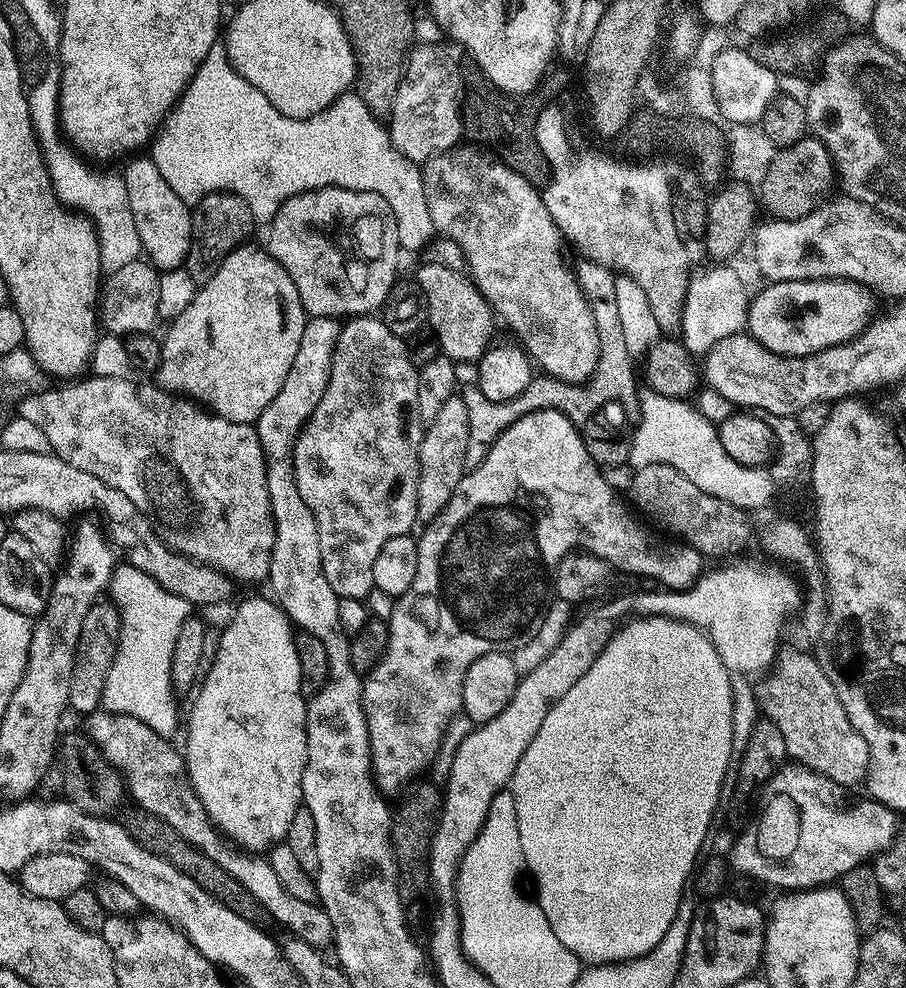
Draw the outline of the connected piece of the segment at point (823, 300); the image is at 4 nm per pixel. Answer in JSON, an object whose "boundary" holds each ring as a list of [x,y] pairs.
{"boundary":[[[777,280],[767,285],[760,293],[751,297],[748,305],[747,331],[760,344],[784,356],[809,356],[824,348],[833,348],[835,344],[844,344],[859,336],[874,319],[877,311],[873,289],[859,280],[795,280],[782,282]]]}

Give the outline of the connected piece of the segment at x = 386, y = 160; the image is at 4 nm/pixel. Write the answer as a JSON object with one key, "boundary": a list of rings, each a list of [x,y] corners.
{"boundary":[[[217,46],[210,50],[210,54],[206,54],[202,66],[196,71],[196,76],[188,84],[188,88],[183,95],[180,96],[180,101],[175,106],[174,115],[167,121],[163,132],[159,139],[151,145],[151,148],[153,148],[152,151],[150,151],[150,157],[152,161],[157,164],[158,170],[161,171],[163,178],[166,178],[166,182],[170,184],[174,193],[184,197],[185,203],[189,206],[195,206],[203,196],[209,196],[211,192],[232,192],[238,198],[242,198],[246,202],[246,206],[250,206],[253,221],[260,222],[260,220],[264,220],[264,222],[271,222],[276,216],[276,211],[280,209],[281,204],[283,204],[288,197],[295,195],[298,192],[305,192],[310,188],[318,188],[321,186],[357,188],[363,192],[376,192],[382,198],[386,198],[386,202],[390,206],[390,210],[396,219],[400,246],[405,253],[419,253],[426,245],[428,245],[429,241],[432,240],[434,236],[432,219],[430,218],[430,206],[426,202],[424,173],[421,165],[405,158],[403,154],[392,145],[392,138],[389,129],[385,127],[381,121],[377,120],[374,114],[370,114],[366,102],[362,102],[362,98],[356,95],[355,91],[349,90],[341,93],[341,95],[337,97],[328,108],[323,108],[321,112],[318,112],[313,116],[307,116],[306,118],[292,118],[286,114],[282,114],[270,102],[270,98],[266,98],[266,94],[254,90],[254,86],[250,86],[250,82],[246,82],[240,77],[238,73],[234,71],[231,62],[228,60],[228,53],[224,51],[223,47]]]}

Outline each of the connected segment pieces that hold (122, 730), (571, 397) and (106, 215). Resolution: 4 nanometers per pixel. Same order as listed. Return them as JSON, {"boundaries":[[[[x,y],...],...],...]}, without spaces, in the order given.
{"boundaries":[[[[95,710],[87,713],[88,728],[86,727],[86,735],[106,759],[108,763],[120,773],[125,785],[126,792],[129,797],[133,796],[135,803],[145,812],[156,815],[164,819],[198,851],[204,855],[208,855],[222,866],[234,878],[238,880],[250,893],[254,894],[258,902],[265,907],[269,917],[273,921],[275,919],[284,928],[289,928],[291,935],[298,940],[305,940],[310,946],[324,950],[333,943],[334,933],[332,930],[332,922],[326,910],[320,907],[319,903],[313,902],[311,899],[295,896],[290,894],[290,890],[286,890],[286,886],[282,886],[282,882],[278,882],[278,874],[274,874],[271,863],[267,859],[264,860],[260,856],[247,856],[244,852],[239,852],[239,847],[233,846],[218,831],[215,824],[206,814],[206,810],[202,806],[202,802],[198,798],[198,794],[192,788],[192,783],[188,780],[188,766],[184,762],[184,758],[179,747],[175,748],[169,737],[159,736],[154,730],[150,730],[150,726],[146,726],[146,722],[142,722],[133,716],[127,716],[122,712],[112,712],[109,710]]],[[[584,262],[581,265],[581,268],[578,268],[576,272],[577,279],[584,291],[584,295],[591,302],[592,313],[599,332],[601,349],[596,373],[586,387],[567,384],[555,376],[536,374],[533,375],[521,393],[528,396],[528,392],[536,392],[536,388],[540,388],[540,384],[552,384],[552,388],[548,388],[548,392],[552,392],[552,399],[556,404],[561,403],[566,398],[564,412],[573,422],[586,421],[600,409],[603,409],[600,407],[605,403],[608,404],[618,400],[621,408],[627,413],[626,418],[630,422],[629,425],[635,426],[641,420],[640,386],[636,382],[636,370],[634,368],[636,360],[627,349],[626,341],[623,338],[622,321],[618,314],[618,301],[615,293],[617,273],[601,264]]],[[[45,143],[42,148],[44,162],[48,166],[48,177],[52,180],[52,189],[65,208],[83,214],[90,221],[99,246],[101,271],[105,275],[112,275],[122,266],[130,266],[130,262],[139,260],[142,256],[138,231],[127,202],[123,179],[116,177],[115,180],[112,176],[99,176],[96,172],[90,172],[83,164],[85,161],[71,147],[61,144]]]]}

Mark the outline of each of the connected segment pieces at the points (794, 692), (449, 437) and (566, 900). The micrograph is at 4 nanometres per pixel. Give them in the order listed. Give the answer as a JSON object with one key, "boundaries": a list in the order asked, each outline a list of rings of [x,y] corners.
{"boundaries":[[[[784,646],[777,651],[758,688],[758,708],[782,730],[788,755],[795,761],[811,766],[815,771],[845,786],[865,779],[868,774],[868,743],[850,722],[834,682],[826,678],[819,659],[808,650]]],[[[454,394],[442,402],[442,410],[427,421],[420,437],[420,482],[416,519],[420,522],[433,520],[450,502],[458,482],[466,471],[466,448],[470,442],[470,418],[463,395]]],[[[646,616],[633,619],[631,622],[625,623],[619,630],[613,632],[612,637],[608,640],[608,645],[600,652],[600,656],[590,666],[590,670],[586,670],[586,674],[582,674],[582,678],[578,678],[578,682],[574,682],[574,686],[570,686],[570,690],[566,690],[566,694],[562,694],[562,698],[556,701],[555,706],[550,710],[552,714],[552,918],[549,922],[553,930],[558,934],[558,938],[561,939],[562,944],[570,950],[580,952],[580,957],[589,965],[612,964],[621,960],[633,960],[638,956],[645,956],[650,950],[654,950],[654,946],[658,946],[658,942],[662,942],[662,934],[666,934],[666,930],[670,930],[670,922],[674,922],[674,918],[678,914],[678,906],[680,905],[680,899],[683,897],[683,890],[693,879],[694,869],[701,859],[702,851],[700,852],[700,847],[709,839],[708,828],[714,824],[714,812],[719,804],[719,790],[722,788],[726,768],[733,762],[733,683],[733,673],[723,664],[718,650],[715,649],[711,638],[708,637],[705,631],[684,620],[674,620],[666,616]]]]}

